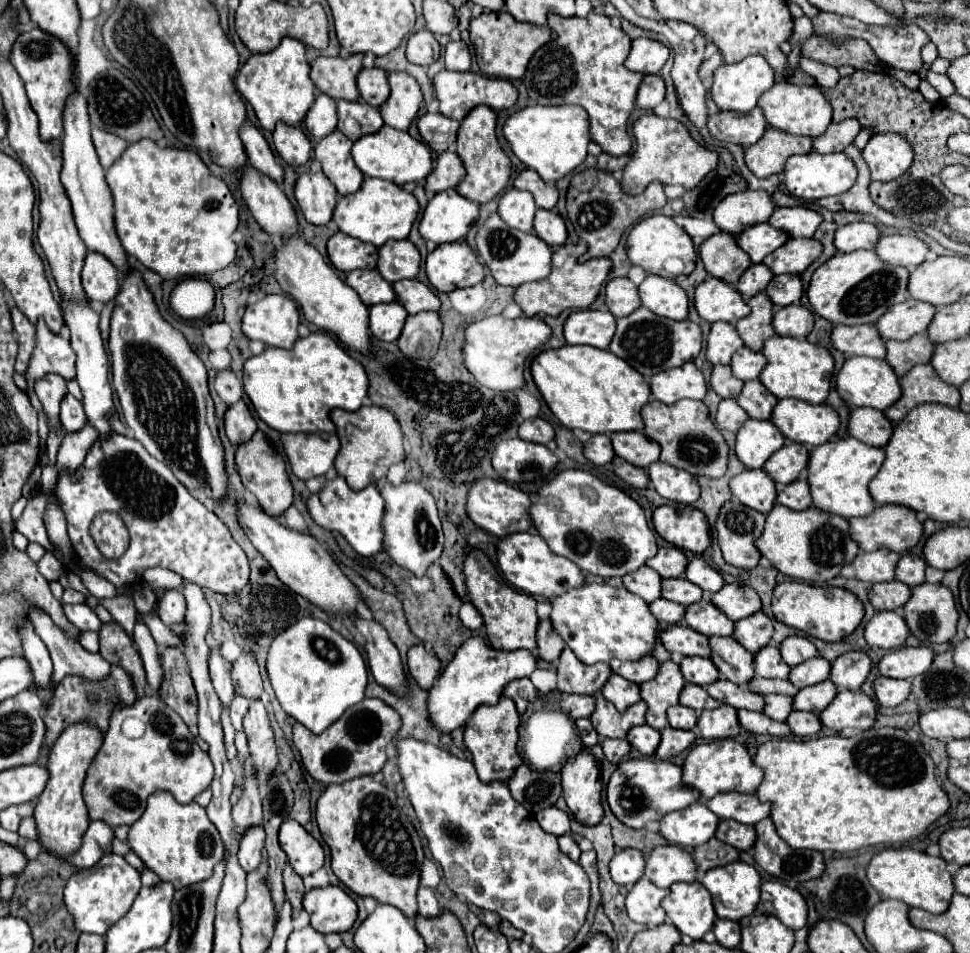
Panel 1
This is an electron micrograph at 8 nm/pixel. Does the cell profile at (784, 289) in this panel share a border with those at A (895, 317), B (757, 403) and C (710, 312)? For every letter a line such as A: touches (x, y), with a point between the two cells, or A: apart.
A: apart
B: apart
C: apart

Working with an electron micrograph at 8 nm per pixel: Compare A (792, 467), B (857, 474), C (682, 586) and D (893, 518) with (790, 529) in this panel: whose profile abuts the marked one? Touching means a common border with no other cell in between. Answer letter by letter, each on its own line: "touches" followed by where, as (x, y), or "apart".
A: apart
B: touches (828, 512)
C: apart
D: touches (852, 537)

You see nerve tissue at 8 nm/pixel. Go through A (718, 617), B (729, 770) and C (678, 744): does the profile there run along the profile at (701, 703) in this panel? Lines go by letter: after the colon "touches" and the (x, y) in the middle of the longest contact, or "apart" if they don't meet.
A: apart
B: apart
C: apart

